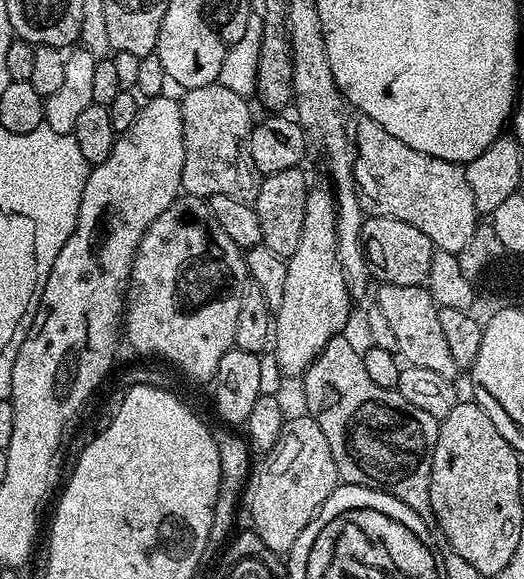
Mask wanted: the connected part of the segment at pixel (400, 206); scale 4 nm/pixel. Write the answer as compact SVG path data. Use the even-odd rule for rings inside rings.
M359 114L354 118L356 120L350 125L349 135L355 153L355 186L364 213L367 216L397 218L401 222L409 222L409 226L417 226L417 230L421 230L425 238L432 240L440 252L458 254L465 250L481 220L481 213L473 200L473 190L469 190L466 167L433 158L429 154L421 154L421 150L413 150L413 146L405 146L401 138L393 138L389 130L377 126L377 122L373 122L368 116Z

